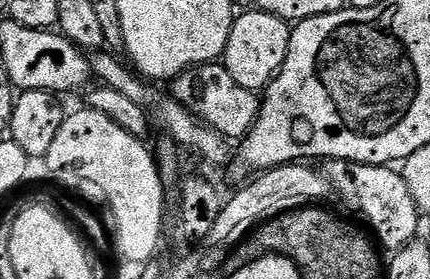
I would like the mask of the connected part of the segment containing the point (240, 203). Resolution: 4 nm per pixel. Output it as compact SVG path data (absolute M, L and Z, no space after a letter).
M302 161L285 163L282 167L273 167L271 171L263 171L257 177L251 178L254 180L247 187L240 188L231 199L229 196L223 202L220 218L210 231L209 242L237 244L243 233L257 227L267 217L283 209L297 208L305 204L302 203L305 199L322 199L326 194L329 196L332 191L329 180L319 168L317 171L314 167L317 166L307 165Z

